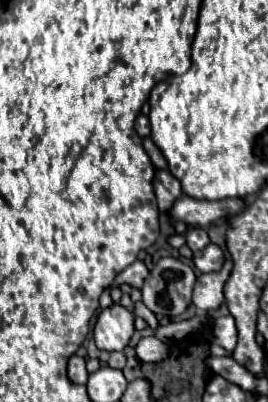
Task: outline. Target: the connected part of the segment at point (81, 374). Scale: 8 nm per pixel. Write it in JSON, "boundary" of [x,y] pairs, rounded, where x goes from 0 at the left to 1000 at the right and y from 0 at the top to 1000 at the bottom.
{"boundary":[[[272,883],[265,893],[257,893],[257,943],[272,948],[272,953],[287,953],[287,958],[317,958],[325,953],[325,918],[317,918],[317,893],[310,888],[295,888],[295,883]]]}

